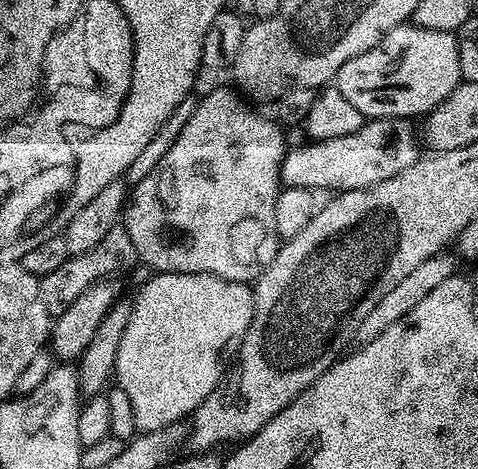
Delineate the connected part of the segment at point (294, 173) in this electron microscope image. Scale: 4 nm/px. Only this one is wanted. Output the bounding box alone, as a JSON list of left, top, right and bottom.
[279,118,421,192]

